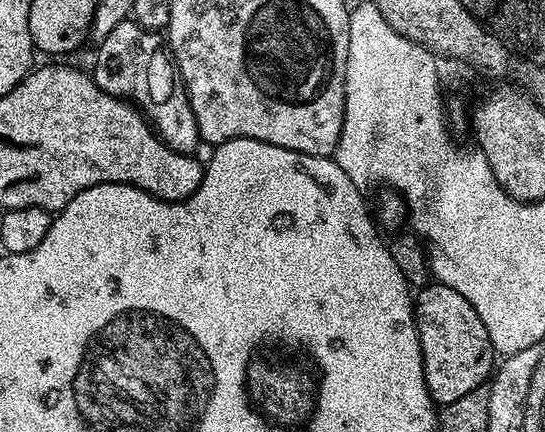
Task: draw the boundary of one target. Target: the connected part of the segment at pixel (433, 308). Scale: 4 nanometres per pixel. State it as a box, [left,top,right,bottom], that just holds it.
[414,282,497,405]

